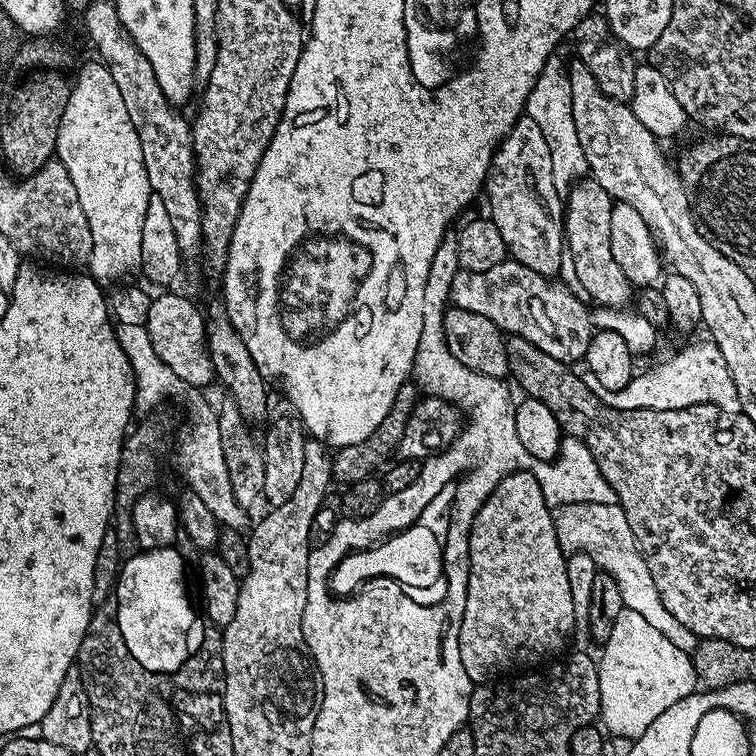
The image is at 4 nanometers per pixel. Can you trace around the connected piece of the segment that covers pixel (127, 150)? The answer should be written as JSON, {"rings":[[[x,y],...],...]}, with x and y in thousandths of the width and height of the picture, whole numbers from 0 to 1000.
{"rings":[[[136,82],[126,83],[114,86],[106,102],[99,102],[95,123],[77,165],[73,210],[87,220],[93,241],[98,241],[98,251],[103,251],[108,283],[114,283],[114,294],[119,294],[122,335],[116,337],[115,358],[123,370],[139,373],[153,370],[190,349],[188,288],[193,288],[193,272],[202,257],[193,235],[193,220],[188,214],[188,188],[183,188],[183,172],[177,172],[177,161],[172,161],[172,151],[167,151],[167,135],[161,135],[161,124],[151,103],[146,103],[143,89]]]}

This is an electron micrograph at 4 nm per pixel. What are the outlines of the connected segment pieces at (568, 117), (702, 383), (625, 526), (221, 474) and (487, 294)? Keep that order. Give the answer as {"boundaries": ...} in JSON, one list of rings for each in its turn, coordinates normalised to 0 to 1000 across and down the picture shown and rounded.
{"boundaries":[[[[731,71],[717,95],[708,106],[706,114],[698,126],[694,138],[694,152],[716,168],[722,193],[728,197],[728,214],[733,229],[733,249],[742,263],[750,263],[757,245],[763,238],[771,237],[778,228],[778,216],[774,200],[770,198],[765,185],[763,172],[759,168],[758,131],[755,128],[751,90],[739,78],[739,73]]],[[[930,447],[915,454],[902,466],[873,480],[868,488],[860,487],[849,493],[837,496],[833,505],[823,516],[804,513],[786,500],[786,495],[774,491],[771,504],[786,522],[812,541],[865,541],[892,542],[907,541],[926,534],[942,534],[964,550],[980,546],[980,528],[976,526],[975,512],[971,511],[970,497],[955,474],[955,463],[942,454],[940,448]]],[[[765,664],[763,667],[742,667],[734,673],[735,710],[747,731],[778,730],[786,738],[790,753],[806,757],[817,770],[817,780],[823,780],[825,803],[839,807],[839,812],[849,812],[865,833],[881,839],[897,860],[914,864],[921,856],[923,844],[881,802],[876,802],[876,791],[870,786],[870,775],[865,775],[865,765],[860,765],[860,749],[854,749],[852,734],[841,722],[841,713],[833,701],[833,690],[828,690],[828,680],[819,665],[792,667],[791,664]]],[[[156,429],[153,446],[161,458],[168,476],[173,481],[175,493],[179,497],[179,544],[188,550],[197,549],[206,537],[218,528],[230,532],[245,532],[246,553],[249,556],[249,574],[239,585],[233,601],[235,622],[246,638],[245,644],[261,653],[278,677],[283,680],[292,697],[300,697],[312,702],[321,702],[328,690],[329,679],[312,663],[304,628],[298,612],[291,578],[290,544],[278,534],[272,526],[271,515],[257,512],[249,505],[241,505],[230,489],[222,484],[204,464],[198,454],[197,439],[190,430]]],[[[673,341],[648,357],[604,360],[595,397],[602,406],[627,410],[627,415],[648,421],[648,426],[657,429],[663,439],[696,447],[696,452],[712,458],[722,468],[751,479],[761,466],[774,464],[775,452],[783,447],[786,430],[780,407],[776,407],[779,403],[754,382],[730,374],[735,373],[726,373],[706,357]]]]}

